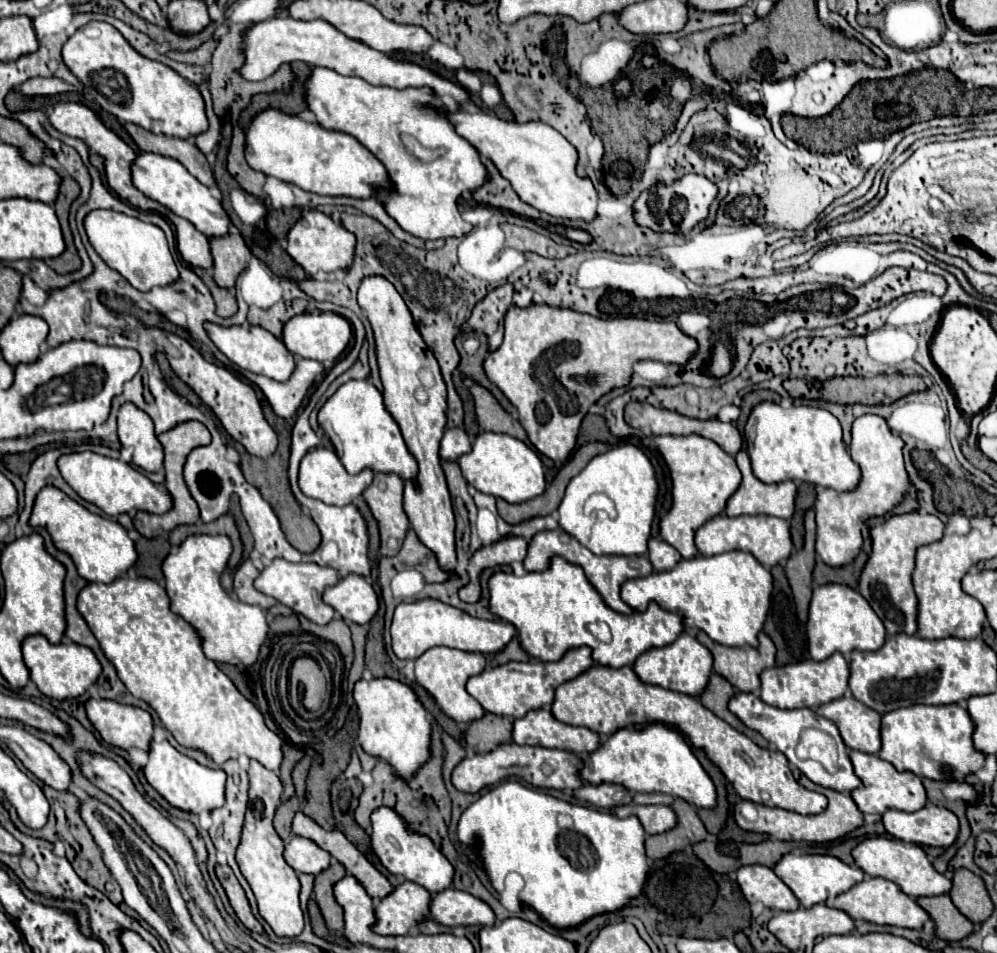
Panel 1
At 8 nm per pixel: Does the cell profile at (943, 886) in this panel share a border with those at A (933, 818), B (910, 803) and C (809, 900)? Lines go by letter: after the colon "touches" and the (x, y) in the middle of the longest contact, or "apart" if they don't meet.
A: touches (904, 841)
B: apart
C: touches (861, 869)

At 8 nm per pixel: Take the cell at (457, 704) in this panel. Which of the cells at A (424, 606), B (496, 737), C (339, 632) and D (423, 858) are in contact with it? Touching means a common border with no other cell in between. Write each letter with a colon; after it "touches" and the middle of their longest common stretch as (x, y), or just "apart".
A: touches (451, 647)
B: touches (474, 719)
C: apart
D: apart

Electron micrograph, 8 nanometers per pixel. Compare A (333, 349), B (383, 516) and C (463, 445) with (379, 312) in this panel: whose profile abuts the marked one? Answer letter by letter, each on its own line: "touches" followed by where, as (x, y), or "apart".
A: apart
B: touches (402, 505)
C: touches (439, 444)

